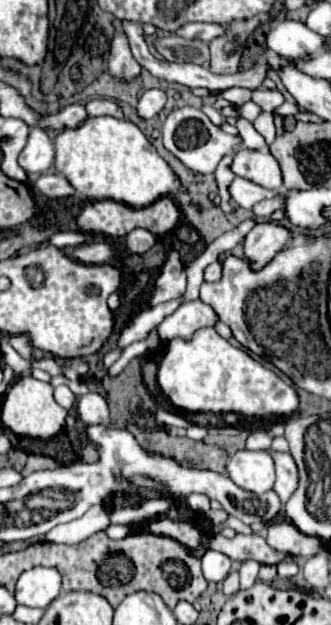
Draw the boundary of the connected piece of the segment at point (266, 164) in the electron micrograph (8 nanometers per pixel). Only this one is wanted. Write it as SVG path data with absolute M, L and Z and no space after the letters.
M248 148L236 150L230 170L236 176L246 178L254 184L260 184L264 188L270 188L270 190L282 188L280 166L268 150L262 150L262 152L260 150L248 150Z

